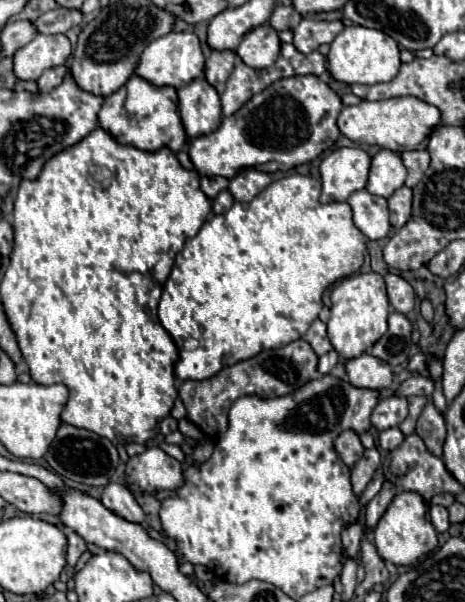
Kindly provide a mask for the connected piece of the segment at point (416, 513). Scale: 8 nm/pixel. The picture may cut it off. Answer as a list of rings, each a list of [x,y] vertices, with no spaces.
[[[403,491],[391,501],[375,527],[375,547],[379,555],[393,565],[411,565],[437,547],[437,531],[429,519],[429,507],[419,493]]]

